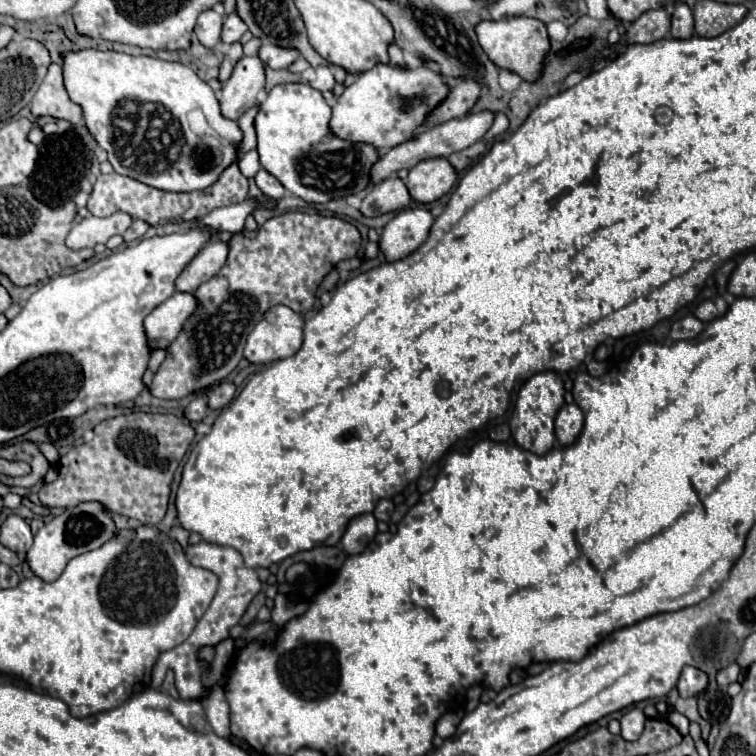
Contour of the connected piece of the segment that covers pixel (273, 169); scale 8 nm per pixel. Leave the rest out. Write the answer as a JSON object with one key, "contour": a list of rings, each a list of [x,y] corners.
{"contour":[[[279,84],[267,94],[267,100],[259,104],[259,112],[253,122],[261,168],[273,174],[291,194],[307,202],[329,202],[333,198],[345,198],[371,186],[369,168],[377,160],[377,150],[369,144],[353,144],[333,136],[329,130],[329,118],[331,108],[315,88],[309,84]]]}

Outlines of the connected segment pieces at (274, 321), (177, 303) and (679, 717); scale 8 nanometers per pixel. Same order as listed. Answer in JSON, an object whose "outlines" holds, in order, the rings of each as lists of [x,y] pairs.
{"outlines":[[[[273,306],[253,328],[245,344],[251,364],[269,364],[293,356],[303,344],[303,318],[287,306]]],[[[175,292],[169,300],[159,304],[149,316],[145,316],[143,326],[147,332],[147,346],[151,350],[167,348],[183,328],[183,322],[195,312],[197,302],[193,294]]],[[[671,712],[667,720],[669,720],[669,722],[671,722],[683,736],[689,734],[689,720],[687,720],[683,714],[679,714],[679,712]]]]}

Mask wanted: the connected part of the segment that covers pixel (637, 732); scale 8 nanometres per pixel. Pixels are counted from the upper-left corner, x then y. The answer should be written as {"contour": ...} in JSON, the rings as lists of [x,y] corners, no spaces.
{"contour":[[[639,708],[629,710],[623,718],[621,718],[621,736],[623,740],[637,740],[643,732],[645,726],[645,714]]]}

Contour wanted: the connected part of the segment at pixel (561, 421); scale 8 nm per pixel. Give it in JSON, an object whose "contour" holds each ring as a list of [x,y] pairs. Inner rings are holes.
{"contour":[[[565,404],[555,418],[555,436],[561,446],[573,444],[583,430],[583,412],[577,404]]]}

